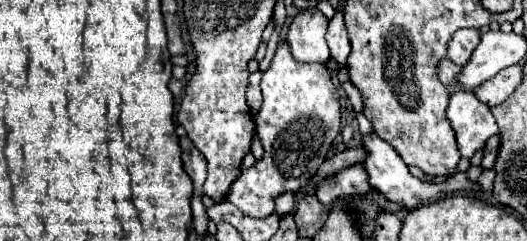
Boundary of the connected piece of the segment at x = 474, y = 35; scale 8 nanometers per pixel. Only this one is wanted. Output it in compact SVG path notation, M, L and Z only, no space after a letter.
M464 28L458 30L450 44L448 44L448 58L460 66L466 64L466 60L470 60L470 54L476 50L478 42L480 42L480 28Z

